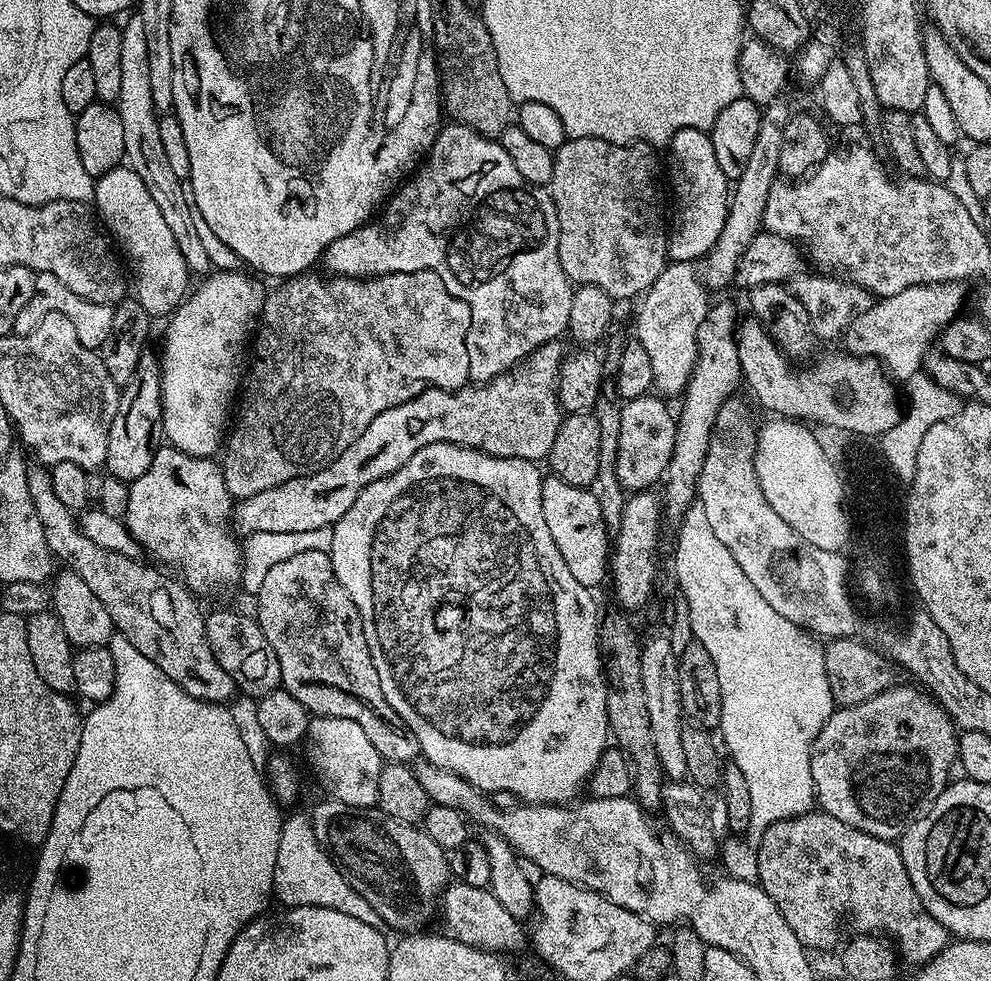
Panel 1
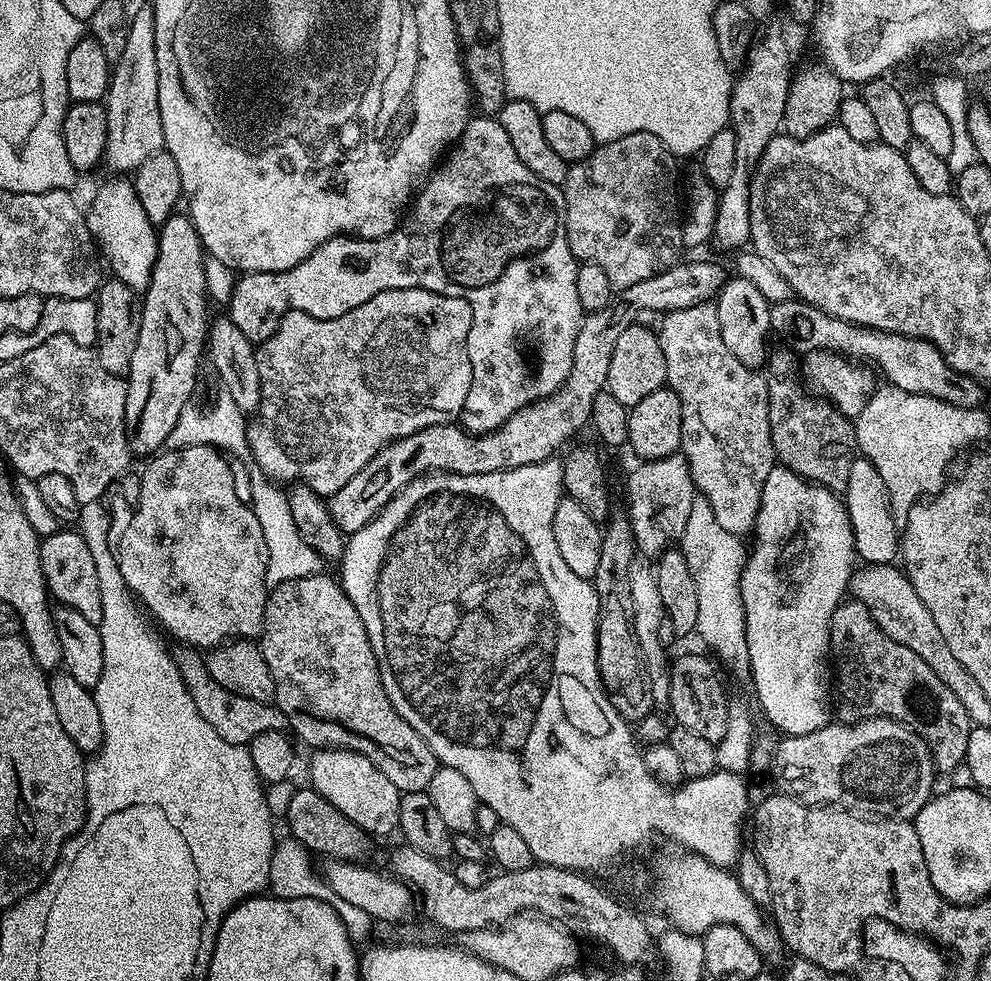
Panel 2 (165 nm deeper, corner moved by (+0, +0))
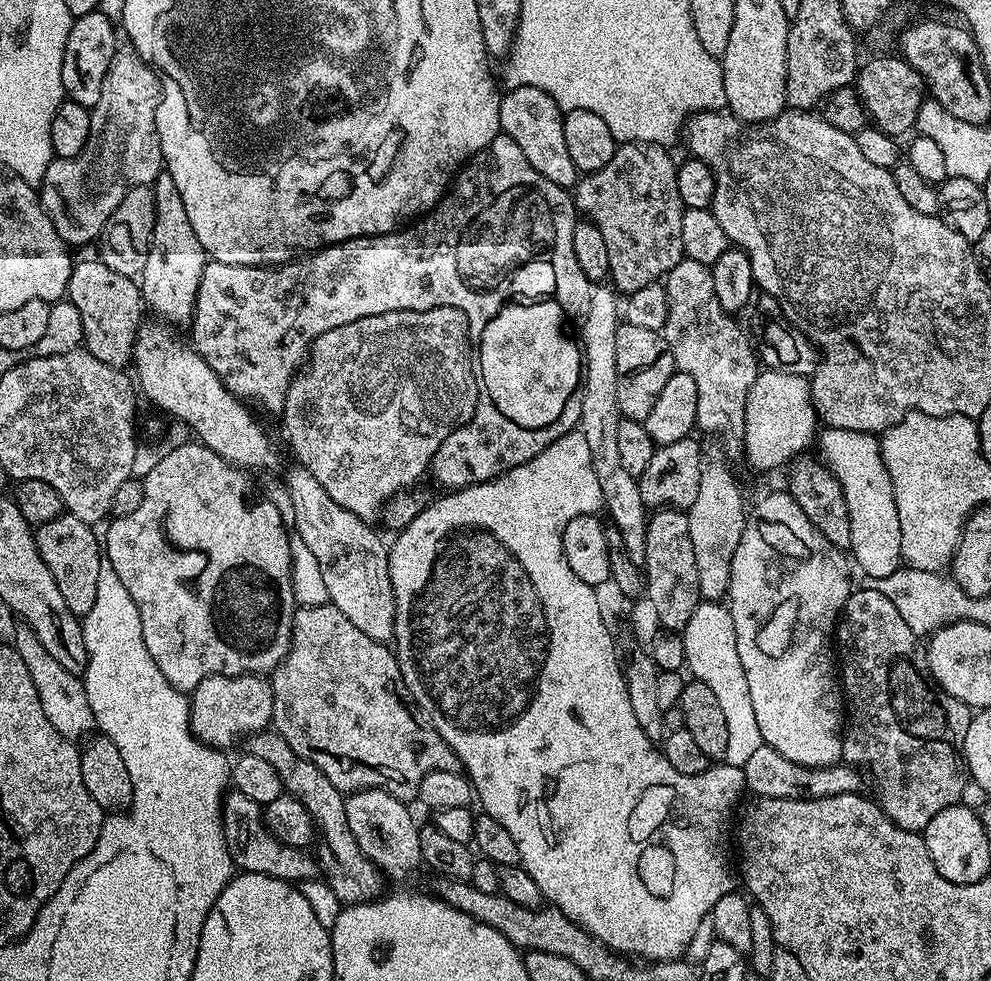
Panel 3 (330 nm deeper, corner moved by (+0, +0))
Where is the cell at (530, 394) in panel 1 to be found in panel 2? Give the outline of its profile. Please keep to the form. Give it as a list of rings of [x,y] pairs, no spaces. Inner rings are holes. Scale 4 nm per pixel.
[[[708,260],[684,263],[677,262],[672,268],[654,274],[654,278],[634,282],[634,286],[623,289],[601,312],[587,313],[576,335],[566,382],[554,394],[535,400],[515,412],[493,432],[469,434],[455,423],[437,422],[409,436],[401,436],[378,450],[378,454],[374,454],[374,458],[370,458],[370,462],[366,462],[366,466],[362,466],[362,470],[346,482],[346,486],[342,486],[342,490],[327,497],[328,512],[340,531],[351,534],[362,530],[362,526],[370,523],[410,481],[429,472],[490,474],[553,459],[557,455],[556,448],[562,447],[583,424],[591,421],[595,396],[605,391],[608,382],[612,353],[608,346],[616,341],[618,334],[622,334],[638,310],[667,314],[707,304],[719,296],[726,279],[722,265],[711,264]]]

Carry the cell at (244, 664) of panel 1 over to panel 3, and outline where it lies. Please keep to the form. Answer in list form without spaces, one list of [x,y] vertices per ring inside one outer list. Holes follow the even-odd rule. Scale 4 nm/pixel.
[[[214,674],[210,678],[202,678],[202,682],[198,682],[198,686],[190,693],[188,721],[192,727],[192,735],[197,740],[211,748],[228,750],[240,735],[243,737],[245,734],[265,731],[272,723],[273,706],[272,686],[263,675]]]

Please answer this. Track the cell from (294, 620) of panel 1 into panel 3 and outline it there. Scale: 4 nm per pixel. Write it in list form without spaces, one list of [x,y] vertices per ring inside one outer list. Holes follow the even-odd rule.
[[[331,602],[318,606],[297,607],[292,619],[292,648],[286,654],[283,662],[270,673],[270,683],[274,698],[271,727],[290,746],[290,750],[294,750],[296,756],[314,762],[314,766],[318,766],[318,770],[322,770],[322,774],[326,774],[326,778],[330,778],[330,782],[334,782],[334,786],[340,792],[351,794],[360,792],[363,788],[381,788],[382,791],[389,792],[394,798],[412,802],[419,797],[422,778],[426,778],[426,774],[461,771],[458,754],[454,754],[454,750],[450,750],[450,746],[440,737],[436,728],[421,719],[414,711],[413,705],[406,695],[404,679],[398,670],[395,651],[387,643],[374,638],[366,638],[366,634],[362,634],[362,630],[358,630],[358,626],[354,626],[354,622],[350,622],[350,618],[346,618],[346,614],[342,614],[342,610],[338,610]]]

